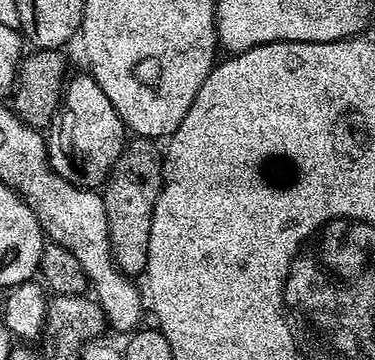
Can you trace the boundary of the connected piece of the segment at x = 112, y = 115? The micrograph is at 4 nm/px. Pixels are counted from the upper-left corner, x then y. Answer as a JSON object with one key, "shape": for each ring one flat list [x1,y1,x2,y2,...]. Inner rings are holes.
{"shape":[[86,71,67,80,53,129,54,134,48,137,50,165,56,173,65,174,67,161,74,168,73,180,82,187,98,187,105,182,128,140,128,130,122,124,116,107,108,103,108,95,100,91,100,83,96,83,96,79]]}

